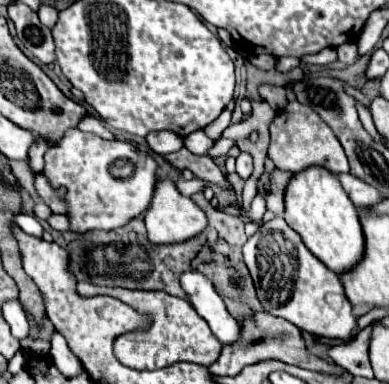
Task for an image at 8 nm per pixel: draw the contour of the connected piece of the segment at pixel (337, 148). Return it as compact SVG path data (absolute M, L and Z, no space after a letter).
M291 100L285 110L277 112L269 130L271 130L269 158L275 162L277 168L303 172L311 166L321 166L333 174L339 174L341 170L349 172L349 162L337 136L331 132L327 124L323 124L323 120L309 106L303 106L297 100Z

